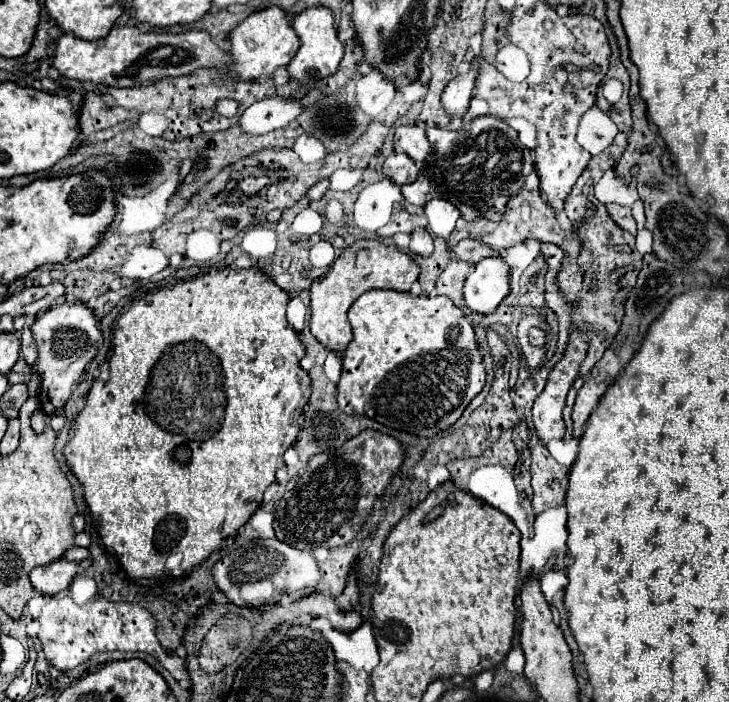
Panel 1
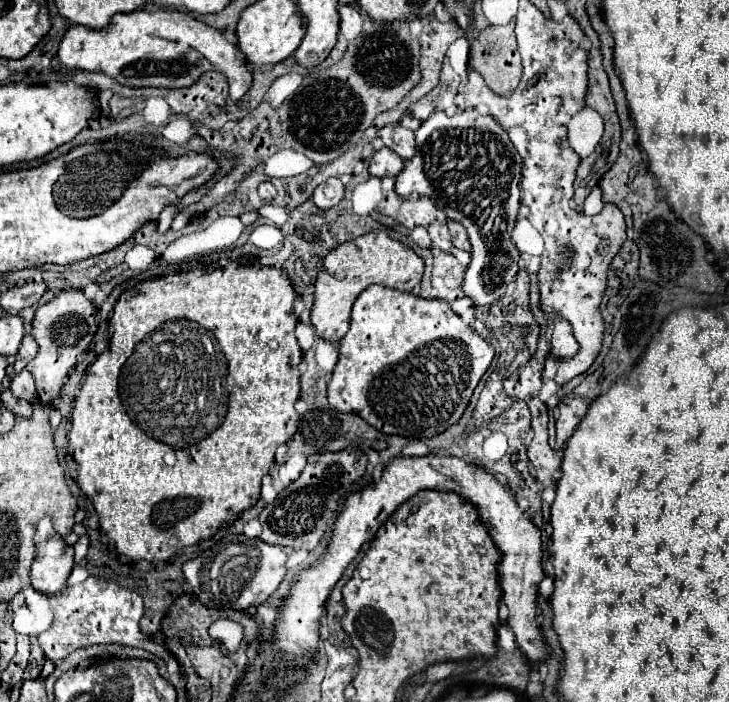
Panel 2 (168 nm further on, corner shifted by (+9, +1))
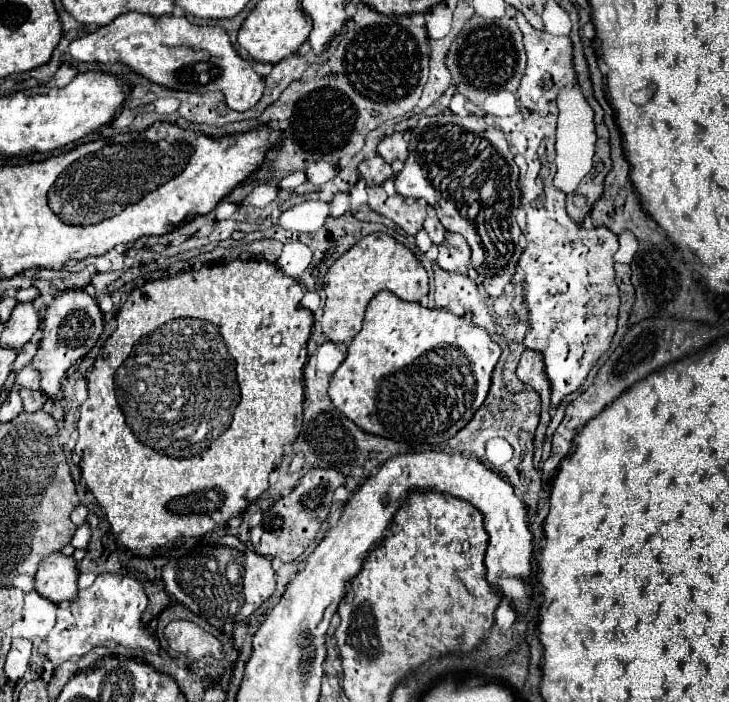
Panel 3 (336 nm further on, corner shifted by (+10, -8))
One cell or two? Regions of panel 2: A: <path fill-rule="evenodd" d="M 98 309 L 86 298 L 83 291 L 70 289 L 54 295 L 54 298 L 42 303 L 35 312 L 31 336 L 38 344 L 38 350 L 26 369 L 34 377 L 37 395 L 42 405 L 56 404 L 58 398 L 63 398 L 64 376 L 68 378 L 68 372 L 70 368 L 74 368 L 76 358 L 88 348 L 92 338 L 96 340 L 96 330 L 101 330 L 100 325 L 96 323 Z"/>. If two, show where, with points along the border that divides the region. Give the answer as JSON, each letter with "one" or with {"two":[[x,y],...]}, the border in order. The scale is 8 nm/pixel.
{"A":"one"}

